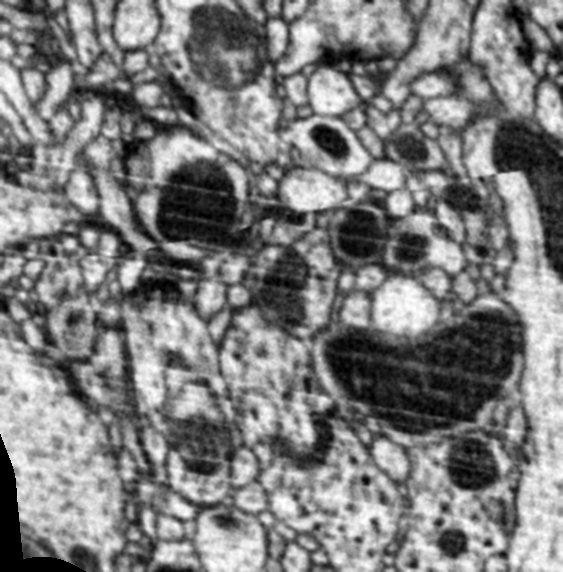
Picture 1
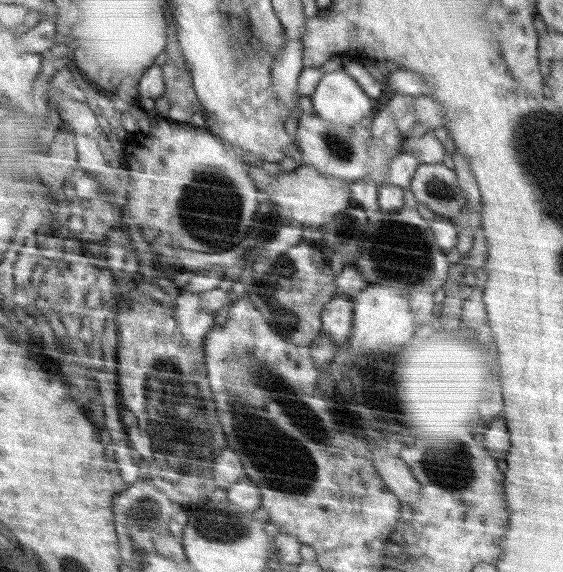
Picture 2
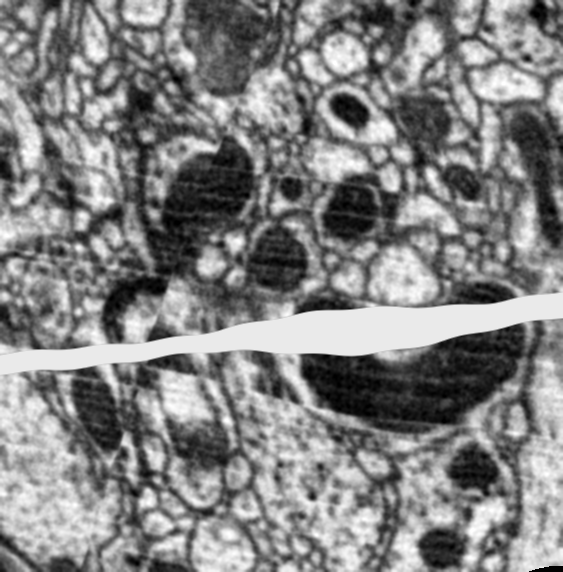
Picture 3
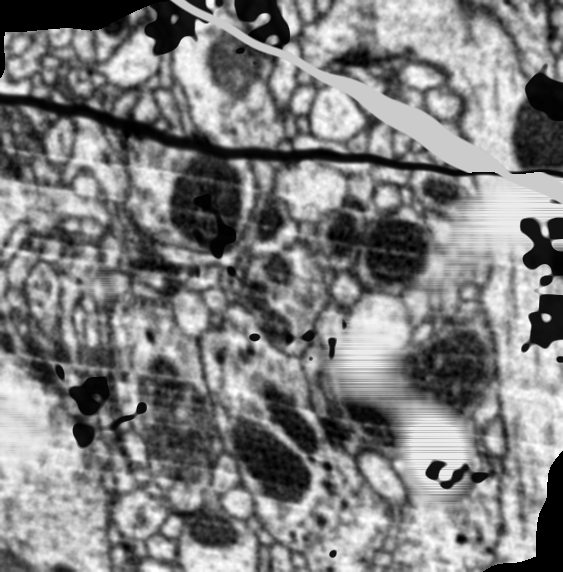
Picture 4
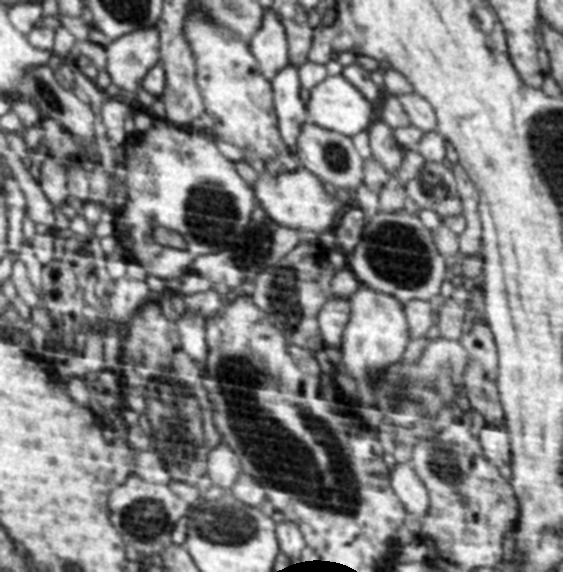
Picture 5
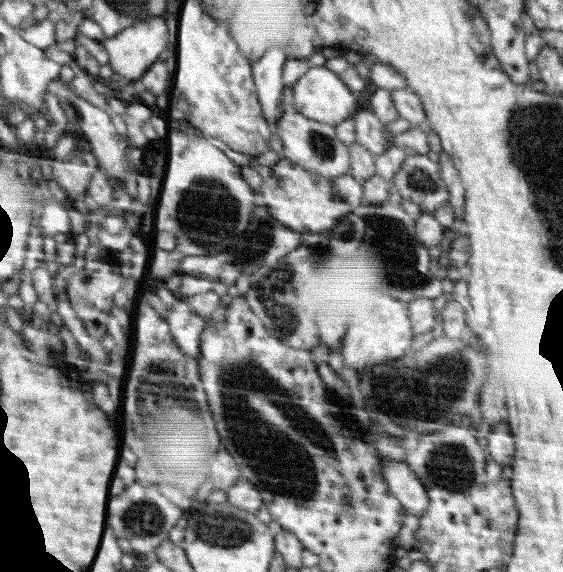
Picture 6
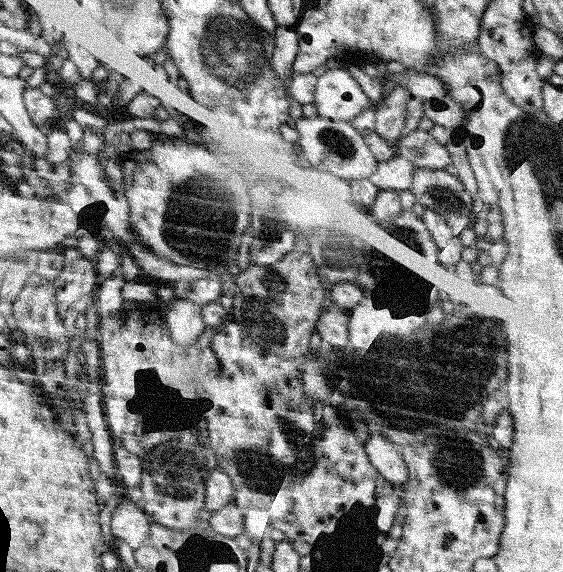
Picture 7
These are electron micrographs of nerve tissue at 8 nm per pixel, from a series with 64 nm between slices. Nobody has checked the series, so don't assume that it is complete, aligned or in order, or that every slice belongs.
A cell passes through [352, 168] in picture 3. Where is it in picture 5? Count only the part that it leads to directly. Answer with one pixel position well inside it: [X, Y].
[298, 200]

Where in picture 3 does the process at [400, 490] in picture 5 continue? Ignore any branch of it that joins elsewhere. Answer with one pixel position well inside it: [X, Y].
[378, 465]

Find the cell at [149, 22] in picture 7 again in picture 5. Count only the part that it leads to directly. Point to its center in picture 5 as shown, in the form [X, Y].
[131, 57]

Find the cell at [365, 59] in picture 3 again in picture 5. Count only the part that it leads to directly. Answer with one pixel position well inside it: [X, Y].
[337, 105]

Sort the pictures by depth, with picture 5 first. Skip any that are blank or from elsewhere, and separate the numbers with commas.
5, 6, 2, 4, 7, 1, 3

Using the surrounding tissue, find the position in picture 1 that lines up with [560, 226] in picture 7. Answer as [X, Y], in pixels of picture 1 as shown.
[560, 240]

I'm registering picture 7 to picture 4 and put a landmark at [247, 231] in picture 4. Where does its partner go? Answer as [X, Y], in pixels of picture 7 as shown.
[242, 246]

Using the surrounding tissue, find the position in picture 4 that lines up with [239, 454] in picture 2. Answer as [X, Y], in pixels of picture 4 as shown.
[234, 459]

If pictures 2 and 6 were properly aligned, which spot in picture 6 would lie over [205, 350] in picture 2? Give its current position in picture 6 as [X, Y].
[199, 353]

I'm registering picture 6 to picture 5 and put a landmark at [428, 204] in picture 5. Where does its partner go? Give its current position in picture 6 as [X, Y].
[412, 198]

